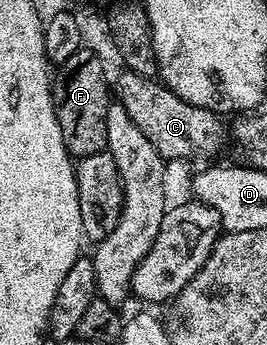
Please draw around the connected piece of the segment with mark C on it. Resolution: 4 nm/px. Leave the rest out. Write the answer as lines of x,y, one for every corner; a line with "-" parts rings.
125,69
124,74
114,84
114,98
115,101
122,104
122,108
126,108
126,116
130,116
130,120
134,120
134,124
138,124
138,132
142,132
142,136
146,136
146,140
150,140
150,144
154,144
156,151
166,160
172,160
172,158
208,158
204,160
212,160
215,159
212,157
224,146
226,126
224,130
224,122
220,119
223,117
217,111
192,106
186,100
179,98
160,80
143,78
134,71

